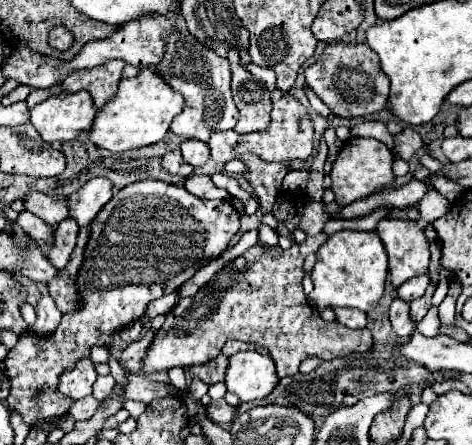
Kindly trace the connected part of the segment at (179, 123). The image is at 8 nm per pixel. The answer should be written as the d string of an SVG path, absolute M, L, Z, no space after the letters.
M186 28L172 34L166 40L166 54L164 54L162 62L156 66L156 70L186 100L184 112L178 114L170 124L170 130L176 136L180 136L182 140L196 138L196 140L208 142L212 132L230 130L236 126L238 112L236 112L236 104L234 104L232 92L230 92L228 60L216 56L216 52L202 46L190 32L186 32Z

